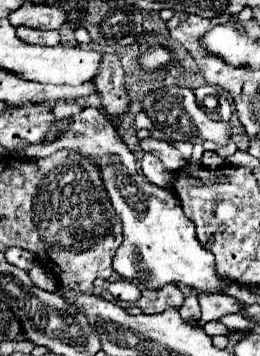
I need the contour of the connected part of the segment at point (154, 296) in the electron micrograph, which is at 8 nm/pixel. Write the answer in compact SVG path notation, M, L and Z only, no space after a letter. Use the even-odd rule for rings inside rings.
M167 284L167 286L161 286L157 290L151 290L151 288L143 288L141 290L141 298L137 302L127 302L121 306L139 306L145 314L157 314L157 312L163 312L165 308L169 306L175 306L175 308L181 308L185 296L181 292L181 286L179 284Z

